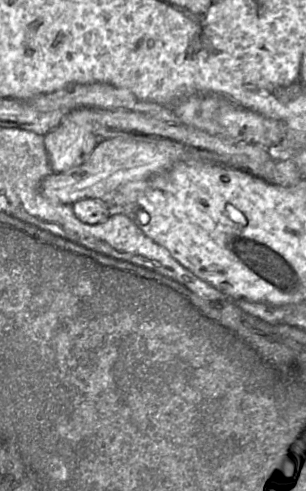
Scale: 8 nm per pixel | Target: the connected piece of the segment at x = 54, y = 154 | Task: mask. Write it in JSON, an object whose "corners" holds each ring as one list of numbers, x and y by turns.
{"corners":[[72,110,57,127,44,135,52,171,62,173,82,164,99,141,91,125,81,121,81,112]]}

